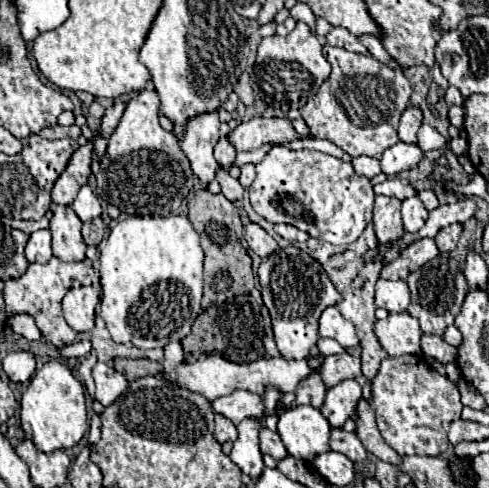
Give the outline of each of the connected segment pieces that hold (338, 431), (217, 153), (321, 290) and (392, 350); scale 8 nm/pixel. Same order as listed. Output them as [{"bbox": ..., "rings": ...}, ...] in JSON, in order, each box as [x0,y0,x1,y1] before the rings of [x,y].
[{"bbox":[330,428,366,462],"rings":[[[334,428],[332,430],[332,438],[330,438],[330,448],[336,452],[342,452],[344,456],[348,456],[352,462],[364,462],[366,460],[366,448],[362,446],[362,442],[358,440],[356,434],[346,432],[342,428]]]},{"bbox":[214,138,236,166],"rings":[[[220,138],[220,142],[218,142],[216,148],[214,148],[214,158],[216,158],[216,162],[222,164],[222,166],[234,162],[234,158],[236,158],[236,148],[230,144],[228,138]]]},{"bbox":[258,246,342,360],"rings":[[[294,246],[278,248],[264,258],[258,268],[258,278],[262,284],[262,300],[272,316],[272,328],[280,354],[288,360],[306,358],[318,342],[318,316],[324,308],[338,304],[342,296],[334,288],[322,264],[318,264],[318,260],[314,260],[308,252]]]},{"bbox":[374,312,420,356],"rings":[[[408,312],[388,314],[386,320],[376,320],[374,332],[382,344],[382,348],[390,356],[404,356],[414,354],[420,356],[420,324],[418,318],[410,316]]]}]

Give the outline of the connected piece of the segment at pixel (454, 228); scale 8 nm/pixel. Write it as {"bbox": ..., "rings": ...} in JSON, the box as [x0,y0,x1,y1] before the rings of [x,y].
{"bbox":[434,224,462,252],"rings":[[[450,224],[438,232],[434,242],[440,252],[452,252],[460,240],[460,234],[462,234],[462,224]]]}

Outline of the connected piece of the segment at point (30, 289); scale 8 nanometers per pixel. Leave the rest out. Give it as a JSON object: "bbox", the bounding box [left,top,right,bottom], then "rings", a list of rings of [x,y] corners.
{"bbox":[4,258,97,348],"rings":[[[52,258],[46,264],[30,264],[26,274],[16,280],[6,280],[4,286],[4,300],[6,300],[6,314],[20,314],[26,312],[34,316],[36,326],[40,328],[42,336],[56,348],[68,346],[76,340],[76,332],[66,324],[62,316],[62,298],[64,294],[73,287],[89,286],[97,276],[92,267],[86,266],[83,262],[62,262],[58,258]]]}

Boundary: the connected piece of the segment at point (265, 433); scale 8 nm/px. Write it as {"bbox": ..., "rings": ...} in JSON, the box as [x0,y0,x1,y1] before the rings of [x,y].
{"bbox":[260,428,288,462],"rings":[[[262,428],[262,432],[260,432],[260,450],[262,450],[262,454],[270,454],[278,462],[288,456],[280,436],[268,428]]]}

